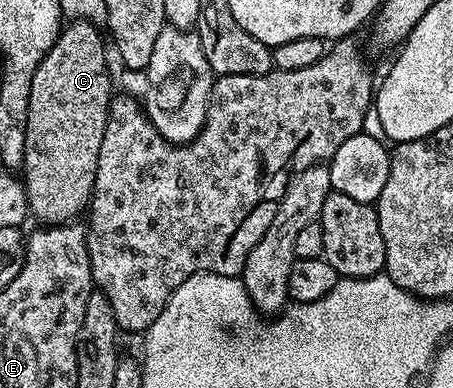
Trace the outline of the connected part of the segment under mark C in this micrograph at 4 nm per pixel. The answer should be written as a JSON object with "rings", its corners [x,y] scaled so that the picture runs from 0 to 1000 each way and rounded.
{"rings":[[[161,49],[143,59],[132,75],[132,93],[110,119],[110,129],[93,149],[84,180],[75,180],[75,211],[66,211],[66,273],[57,294],[57,387],[53,389],[53,430],[49,436],[49,472],[53,477],[53,505],[62,515],[62,541],[68,564],[91,567],[86,575],[97,582],[130,582],[166,570],[177,544],[188,544],[203,513],[203,482],[212,456],[212,430],[216,428],[216,397],[225,387],[225,356],[234,345],[238,322],[238,284],[247,276],[252,235],[247,237],[247,196],[238,188],[238,144],[230,137],[232,95],[221,95],[223,75],[210,59],[190,52]]]}

